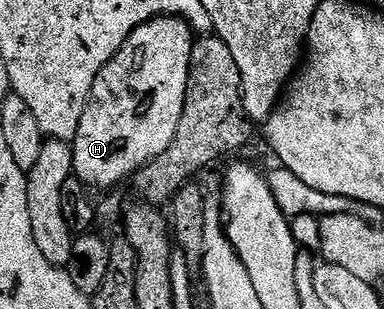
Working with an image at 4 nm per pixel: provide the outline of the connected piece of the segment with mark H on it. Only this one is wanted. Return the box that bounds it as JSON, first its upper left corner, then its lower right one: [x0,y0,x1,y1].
[71,16,195,190]

